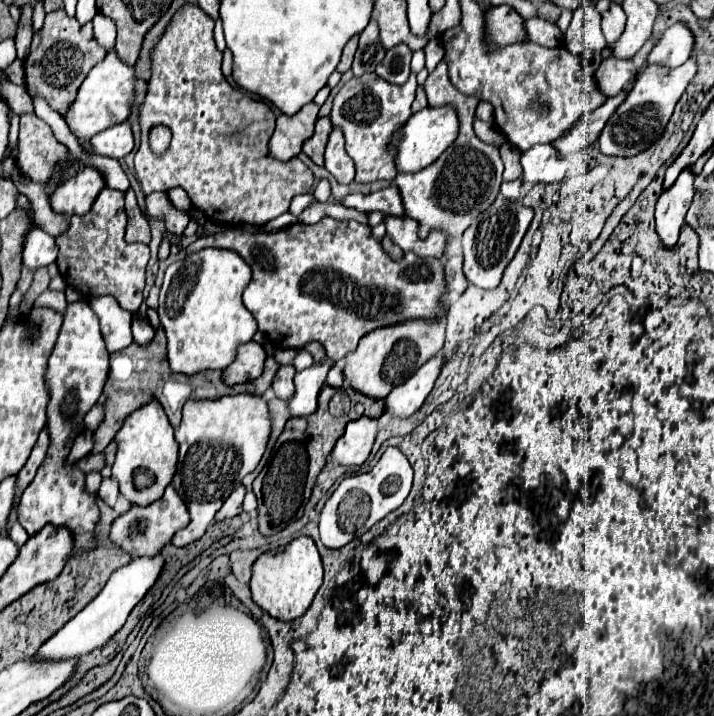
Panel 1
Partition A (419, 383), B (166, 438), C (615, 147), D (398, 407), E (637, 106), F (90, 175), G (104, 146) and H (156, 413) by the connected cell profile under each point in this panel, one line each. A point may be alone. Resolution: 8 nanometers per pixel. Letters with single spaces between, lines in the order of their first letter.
A D
B H
C E
F
G

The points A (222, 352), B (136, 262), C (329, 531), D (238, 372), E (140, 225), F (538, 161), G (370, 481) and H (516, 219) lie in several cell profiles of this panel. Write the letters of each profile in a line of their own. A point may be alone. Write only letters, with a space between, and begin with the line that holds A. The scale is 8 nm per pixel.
A
B
C G
D
E
F
H

